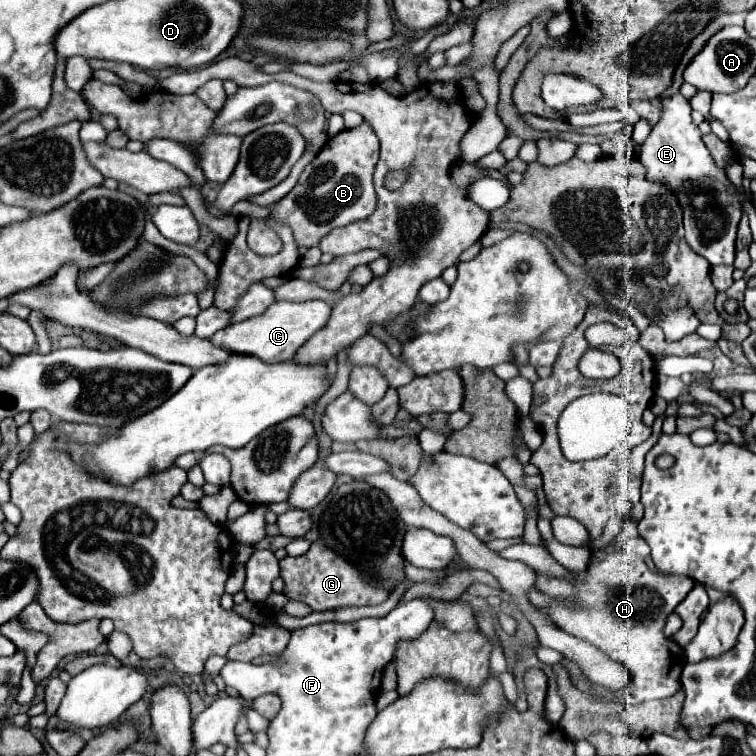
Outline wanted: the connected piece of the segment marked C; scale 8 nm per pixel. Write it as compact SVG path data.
M307 300L307 302L275 302L261 316L247 318L237 326L227 326L211 336L211 342L231 354L253 354L265 362L283 362L291 360L297 350L317 332L321 330L331 316L331 306L323 300Z

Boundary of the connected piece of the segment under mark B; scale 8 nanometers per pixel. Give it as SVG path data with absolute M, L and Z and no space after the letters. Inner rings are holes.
M363 122L353 130L343 130L321 148L321 152L305 166L297 186L277 204L273 204L271 218L281 218L293 226L299 246L319 246L321 238L333 228L347 226L373 214L377 196L373 188L373 170L379 158L379 138L373 128Z

